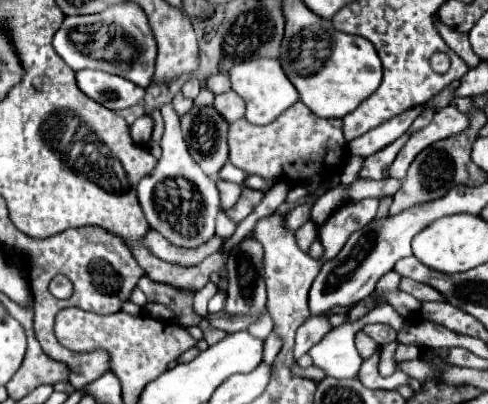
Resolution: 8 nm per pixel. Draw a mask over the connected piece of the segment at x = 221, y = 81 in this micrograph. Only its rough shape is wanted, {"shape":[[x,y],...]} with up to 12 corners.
{"shape":[[218,73],[208,79],[208,89],[216,95],[230,89],[230,75]]}

